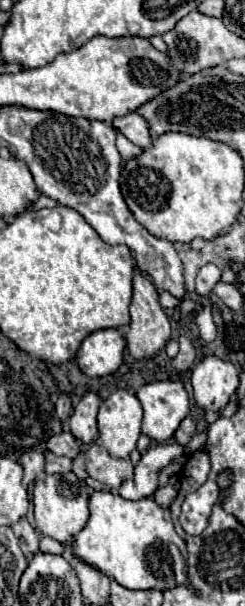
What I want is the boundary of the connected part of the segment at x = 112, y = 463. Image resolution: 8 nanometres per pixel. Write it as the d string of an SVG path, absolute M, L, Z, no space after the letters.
M91 445L87 449L85 469L89 477L101 481L111 491L117 491L123 481L133 477L133 463L129 459L111 457L101 445Z

